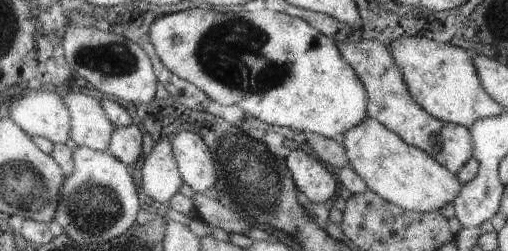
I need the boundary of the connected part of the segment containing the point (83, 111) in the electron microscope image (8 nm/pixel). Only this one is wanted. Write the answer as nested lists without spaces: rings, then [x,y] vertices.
[[[58,90],[62,94],[64,106],[69,114],[68,136],[77,146],[107,152],[113,124],[104,114],[99,100],[95,96],[83,93]]]

